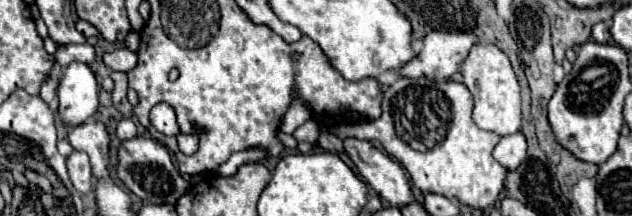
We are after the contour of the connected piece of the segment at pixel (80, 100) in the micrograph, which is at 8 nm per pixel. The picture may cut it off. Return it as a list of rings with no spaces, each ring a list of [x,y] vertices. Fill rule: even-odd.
[[[70,63],[58,85],[58,113],[66,125],[86,123],[98,109],[98,81],[90,65]]]

